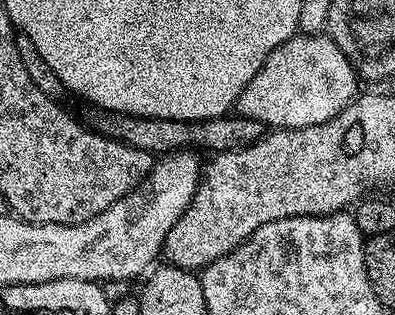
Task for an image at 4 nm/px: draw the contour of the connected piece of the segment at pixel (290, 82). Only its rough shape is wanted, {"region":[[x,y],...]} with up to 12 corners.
{"region":[[296,33],[267,56],[235,107],[302,130],[361,88],[328,36]]}

